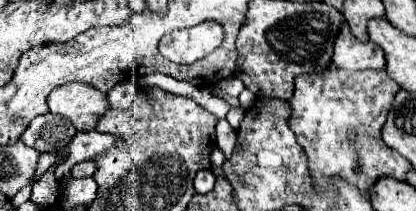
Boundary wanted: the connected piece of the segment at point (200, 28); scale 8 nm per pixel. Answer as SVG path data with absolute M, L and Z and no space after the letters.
M204 21L192 29L176 29L166 33L158 48L164 58L174 63L190 64L214 51L223 39L224 31L220 23Z

